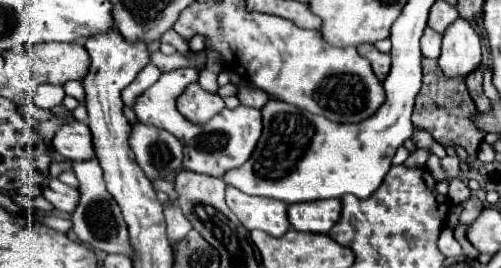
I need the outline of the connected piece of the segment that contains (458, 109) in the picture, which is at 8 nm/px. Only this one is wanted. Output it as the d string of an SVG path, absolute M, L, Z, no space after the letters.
M422 58L422 74L424 74L424 80L416 96L414 114L412 114L414 126L426 128L434 136L434 140L442 146L460 144L468 152L468 162L474 162L484 134L470 120L470 116L476 112L476 106L466 90L464 78L444 78L444 72L438 66L438 60L430 60L430 58Z

